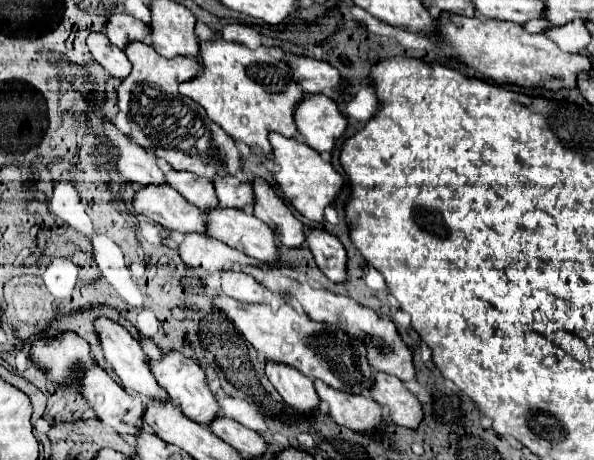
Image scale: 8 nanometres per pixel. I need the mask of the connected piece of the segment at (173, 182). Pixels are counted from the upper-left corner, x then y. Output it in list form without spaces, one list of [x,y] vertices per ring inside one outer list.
[[[170,170],[166,176],[168,176],[168,184],[200,210],[208,212],[218,206],[218,196],[214,192],[212,180],[200,178],[190,172],[176,172],[176,170]]]

